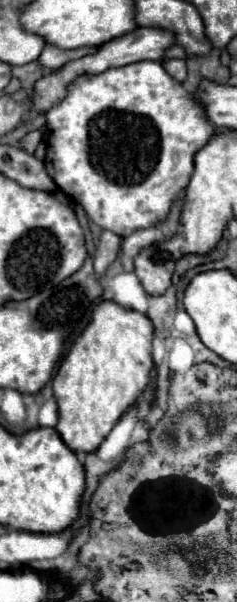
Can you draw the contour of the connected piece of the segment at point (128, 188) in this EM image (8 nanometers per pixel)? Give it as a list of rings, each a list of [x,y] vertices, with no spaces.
[[[135,62],[135,64],[123,66],[123,68],[111,68],[111,70],[103,72],[103,74],[97,74],[97,76],[81,76],[81,78],[77,78],[71,84],[69,94],[65,96],[65,100],[61,104],[57,104],[53,110],[47,112],[47,126],[49,126],[49,142],[47,142],[45,166],[47,166],[49,176],[53,178],[53,182],[57,184],[57,188],[61,192],[65,192],[73,202],[79,202],[85,208],[85,212],[87,212],[91,222],[95,222],[99,228],[115,232],[121,238],[125,238],[125,236],[129,236],[129,234],[133,234],[137,230],[157,226],[163,220],[167,220],[167,216],[171,212],[171,206],[173,206],[173,200],[179,198],[181,194],[185,194],[185,188],[187,188],[187,184],[191,180],[191,174],[193,174],[193,168],[195,168],[195,154],[215,134],[219,134],[219,130],[209,122],[203,102],[191,90],[187,90],[181,82],[171,78],[165,72],[161,62]]]

